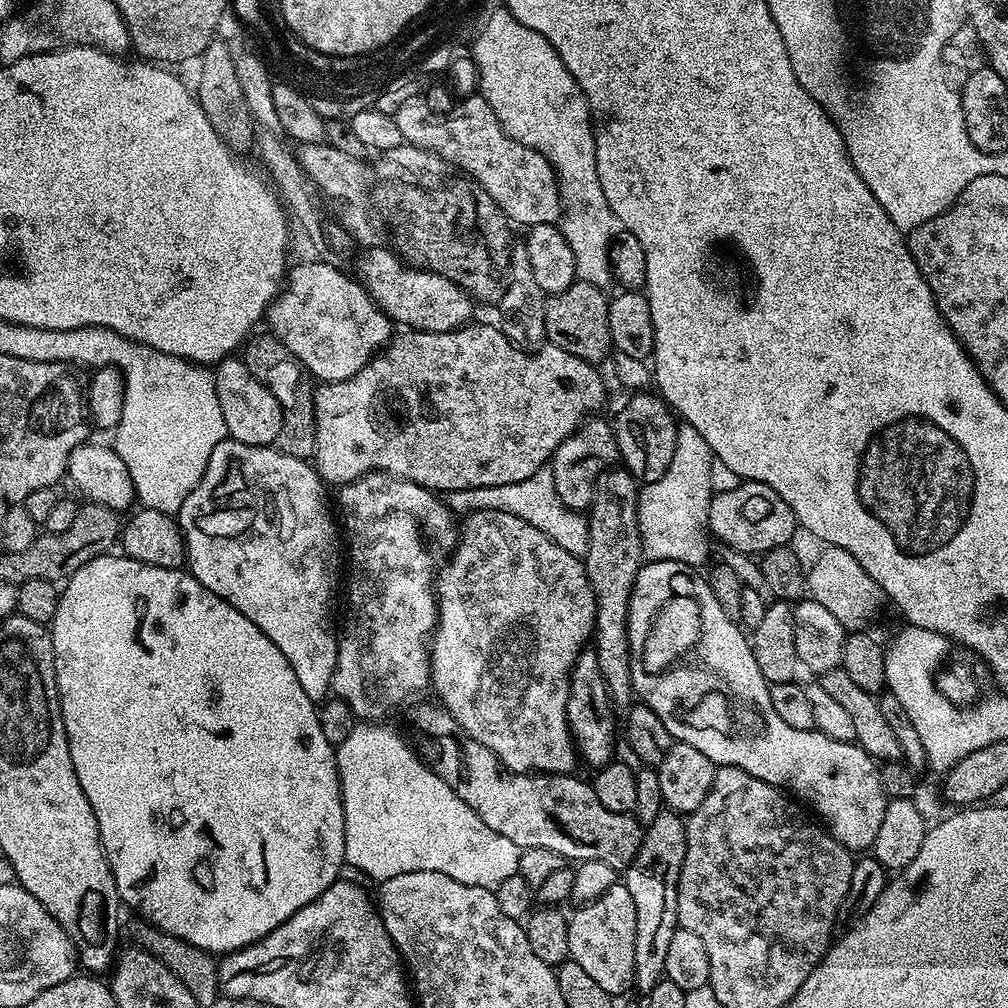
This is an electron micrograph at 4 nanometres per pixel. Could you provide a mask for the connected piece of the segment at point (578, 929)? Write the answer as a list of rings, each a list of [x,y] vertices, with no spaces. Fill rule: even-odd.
[[[618,882],[606,890],[596,900],[575,909],[568,921],[568,937],[570,950],[568,955],[602,990],[606,990],[613,998],[620,998],[627,988],[633,987],[634,978],[634,938],[636,937],[636,915],[634,914],[634,898],[630,898],[630,890],[623,882]]]

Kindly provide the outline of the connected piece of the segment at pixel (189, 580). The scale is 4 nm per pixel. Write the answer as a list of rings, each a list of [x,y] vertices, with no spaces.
[[[105,554],[94,558],[90,562],[86,562],[86,566],[82,566],[74,575],[68,577],[60,594],[58,610],[50,625],[52,645],[54,646],[56,689],[60,695],[60,709],[68,735],[70,758],[74,762],[74,774],[78,774],[78,782],[94,810],[100,841],[104,847],[110,870],[114,874],[114,886],[118,886],[118,894],[123,907],[125,909],[133,908],[140,915],[138,917],[141,921],[151,924],[170,936],[177,936],[180,940],[185,940],[206,952],[213,954],[237,952],[240,948],[258,942],[278,926],[282,926],[282,922],[286,922],[298,910],[302,910],[302,906],[314,902],[314,898],[318,898],[318,894],[325,892],[341,875],[340,867],[345,867],[344,803],[340,793],[340,775],[336,769],[336,750],[331,743],[328,745],[328,736],[324,733],[323,726],[320,725],[319,714],[316,713],[317,705],[306,694],[306,690],[302,690],[302,685],[298,683],[298,674],[294,674],[290,662],[286,662],[286,654],[282,654],[282,650],[278,650],[278,646],[274,646],[274,642],[270,642],[270,638],[266,638],[266,634],[262,634],[262,630],[258,630],[258,626],[254,626],[254,622],[250,622],[250,618],[246,618],[246,614],[242,614],[237,608],[230,606],[230,602],[218,598],[218,594],[206,590],[206,586],[202,586],[202,582],[198,582],[191,572],[184,568],[150,566],[146,562],[131,560],[129,556],[123,554],[112,555]]]

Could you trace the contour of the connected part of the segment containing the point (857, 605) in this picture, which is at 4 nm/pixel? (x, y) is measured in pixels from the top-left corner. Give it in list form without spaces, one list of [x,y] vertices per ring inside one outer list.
[[[827,545],[813,566],[809,567],[806,574],[806,586],[809,595],[816,601],[821,602],[834,618],[844,626],[845,631],[865,631],[880,614],[886,597],[878,582],[871,578],[866,570],[862,569],[861,563],[848,550],[841,547]]]

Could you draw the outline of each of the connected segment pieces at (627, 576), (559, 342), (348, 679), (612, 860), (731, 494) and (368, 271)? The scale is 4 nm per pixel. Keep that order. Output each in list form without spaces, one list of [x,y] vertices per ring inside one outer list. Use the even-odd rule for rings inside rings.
[[[610,467],[598,478],[592,505],[586,509],[588,542],[582,559],[596,599],[594,651],[608,693],[612,695],[613,705],[620,710],[627,709],[634,700],[628,645],[628,611],[634,582],[645,563],[638,526],[640,490],[641,485],[627,468]]]
[[[577,279],[562,294],[554,294],[546,299],[546,326],[544,335],[547,343],[566,350],[566,354],[574,354],[574,358],[582,358],[582,362],[603,365],[613,355],[610,338],[610,296],[607,291],[590,282]]]
[[[368,472],[356,480],[350,481],[339,489],[340,504],[344,507],[344,524],[342,520],[342,532],[346,537],[346,584],[348,580],[348,609],[344,612],[344,625],[339,625],[338,660],[334,666],[334,678],[332,679],[331,691],[336,692],[340,700],[357,717],[360,722],[380,722],[391,714],[395,708],[403,706],[407,700],[415,698],[419,692],[428,692],[432,678],[432,668],[428,664],[430,641],[432,633],[436,631],[436,590],[435,583],[442,565],[451,557],[456,550],[458,539],[458,520],[451,508],[437,493],[430,488],[423,488],[420,484],[410,482],[401,476],[391,476],[388,472]]]
[[[467,738],[459,743],[463,783],[457,785],[456,793],[494,834],[510,838],[521,850],[554,850],[554,854],[568,862],[601,860],[618,870],[627,868],[638,854],[644,837],[640,821],[627,812],[606,810],[587,779],[579,780],[576,774],[508,775],[502,771],[498,757],[486,746]]]
[[[757,480],[736,482],[733,488],[724,488],[713,495],[708,511],[707,531],[716,536],[725,548],[749,554],[763,554],[791,545],[792,535],[798,532],[796,515],[780,495],[770,486]]]
[[[369,247],[355,257],[354,272],[369,297],[388,315],[393,325],[408,324],[404,326],[418,332],[452,332],[473,319],[474,301],[462,286],[437,272],[405,264],[391,247],[376,247]]]

